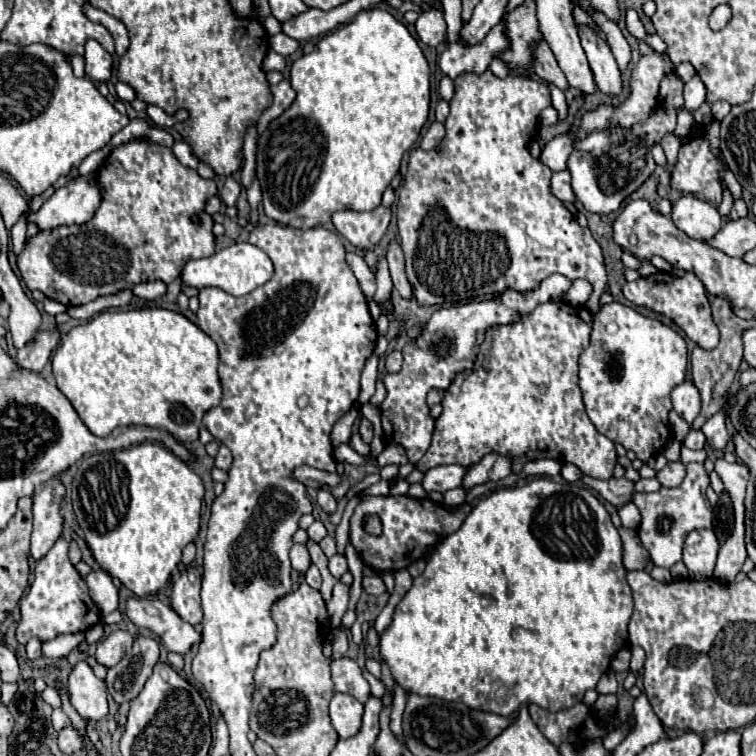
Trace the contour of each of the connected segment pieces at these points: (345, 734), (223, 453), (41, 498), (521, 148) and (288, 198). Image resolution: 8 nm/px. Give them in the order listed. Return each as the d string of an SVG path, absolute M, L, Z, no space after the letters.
M335 694L329 704L329 716L339 738L351 738L361 726L363 704L349 694Z
M221 444L219 454L217 454L217 458L215 458L215 466L217 466L217 468L221 468L221 470L229 470L231 462L233 462L233 454L231 454L231 450L229 450L227 446L223 446L223 444Z
M51 478L35 496L33 496L33 532L31 532L31 556L41 560L55 540L61 536L63 518L59 514L61 498L65 494L63 484L57 478Z
M489 70L481 76L473 76L473 74L463 74L455 80L455 96L451 98L449 106L451 106L451 114L445 120L445 128L447 134L441 140L441 144L429 152L415 148L409 154L409 168L407 174L403 178L403 184L399 188L399 210L397 210L397 226L399 226L399 238L401 238L401 246L403 246L403 254L405 254L405 270L407 270L407 278L409 284L413 286L413 296L417 300L419 306L451 306L453 302L477 302L477 300L487 300L489 296L495 296L497 292L503 292L507 288L515 288L519 292L537 288L541 280L545 280L549 274L563 274L569 280L587 280L593 286L593 294L587 300L587 308L595 314L599 310L599 298L605 292L607 286L607 272L605 272L605 264L603 264L603 254L601 254L601 246L595 242L595 238L591 236L589 228L579 226L579 222L573 218L573 214L563 206L563 202L559 202L557 198L551 196L549 192L549 178L551 178L551 170L547 166L543 166L537 158L533 158L529 154L529 142L531 142L531 134L537 132L537 116L539 112L551 104L551 92L549 86L545 86L543 82L535 82L529 78L519 78L519 76L507 76L507 78L495 78Z
M381 8L363 10L363 12L357 14L357 18L351 24L341 26L339 30L323 36L317 42L317 46L315 46L315 50L311 54L301 56L299 60L293 62L293 66L291 66L291 86L297 92L295 102L291 104L291 108L287 108L277 120L273 120L267 126L267 130L261 134L261 138L257 142L257 176L261 180L265 214L271 220L279 222L279 224L301 222L301 228L309 230L309 228L327 224L331 220L331 214L337 212L337 210L365 212L365 210L377 208L385 188L389 186L393 176L399 172L399 164L401 164L401 158L403 158L405 150L409 150L417 142L419 130L423 128L423 124L428 119L430 109L430 69L425 56L423 56L423 50L417 44L417 40L411 36L407 26L401 24L399 20L395 20L387 10L381 10Z

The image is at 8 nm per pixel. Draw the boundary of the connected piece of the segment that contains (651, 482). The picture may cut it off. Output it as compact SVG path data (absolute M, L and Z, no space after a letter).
M641 478L635 483L635 490L637 492L656 492L661 488L661 484L656 478L644 479Z

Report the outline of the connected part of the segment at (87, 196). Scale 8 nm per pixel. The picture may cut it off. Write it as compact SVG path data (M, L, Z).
M95 174L81 176L77 182L71 182L59 190L37 210L29 210L27 224L37 224L39 230L53 230L59 226L85 224L93 218L101 194L95 188Z

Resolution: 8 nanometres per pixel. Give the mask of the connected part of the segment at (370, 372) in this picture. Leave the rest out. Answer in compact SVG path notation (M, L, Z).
M373 353L369 360L365 364L365 368L362 370L360 378L360 394L358 396L357 403L363 405L370 401L371 397L375 393L375 386L378 375L378 363L379 357Z

